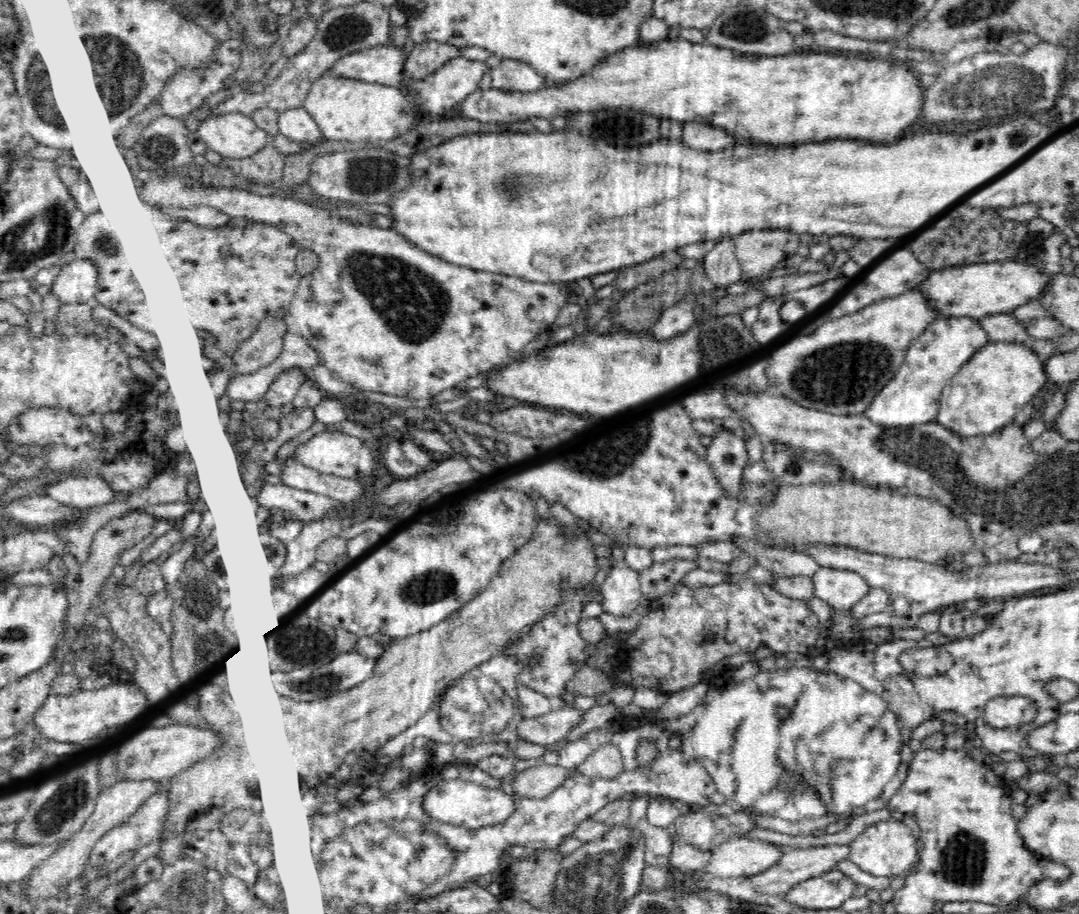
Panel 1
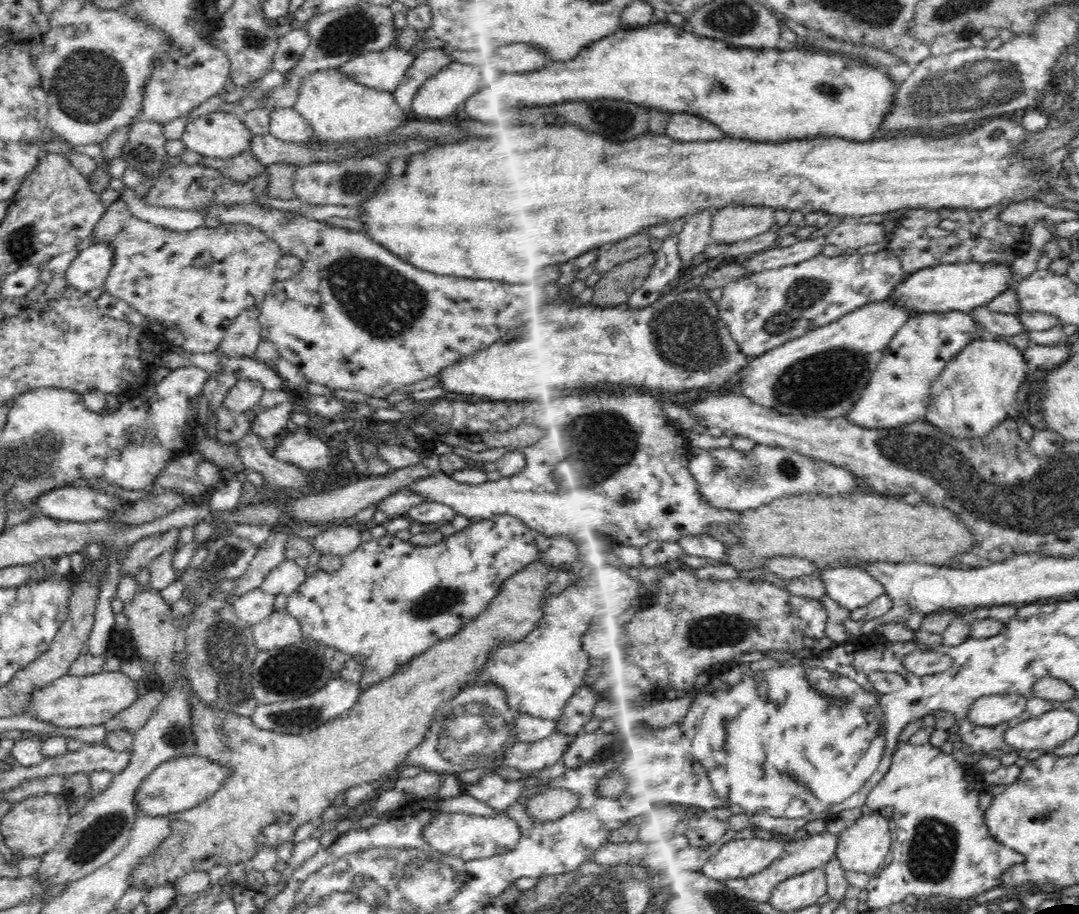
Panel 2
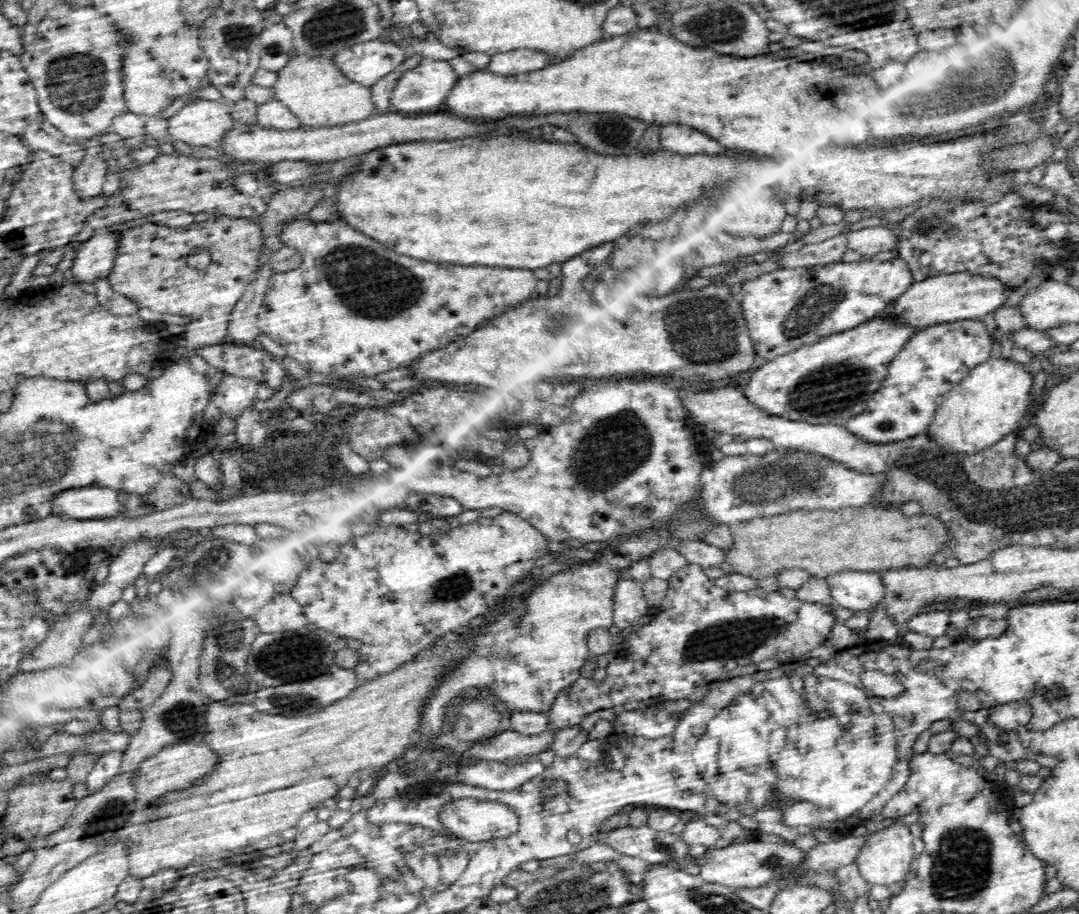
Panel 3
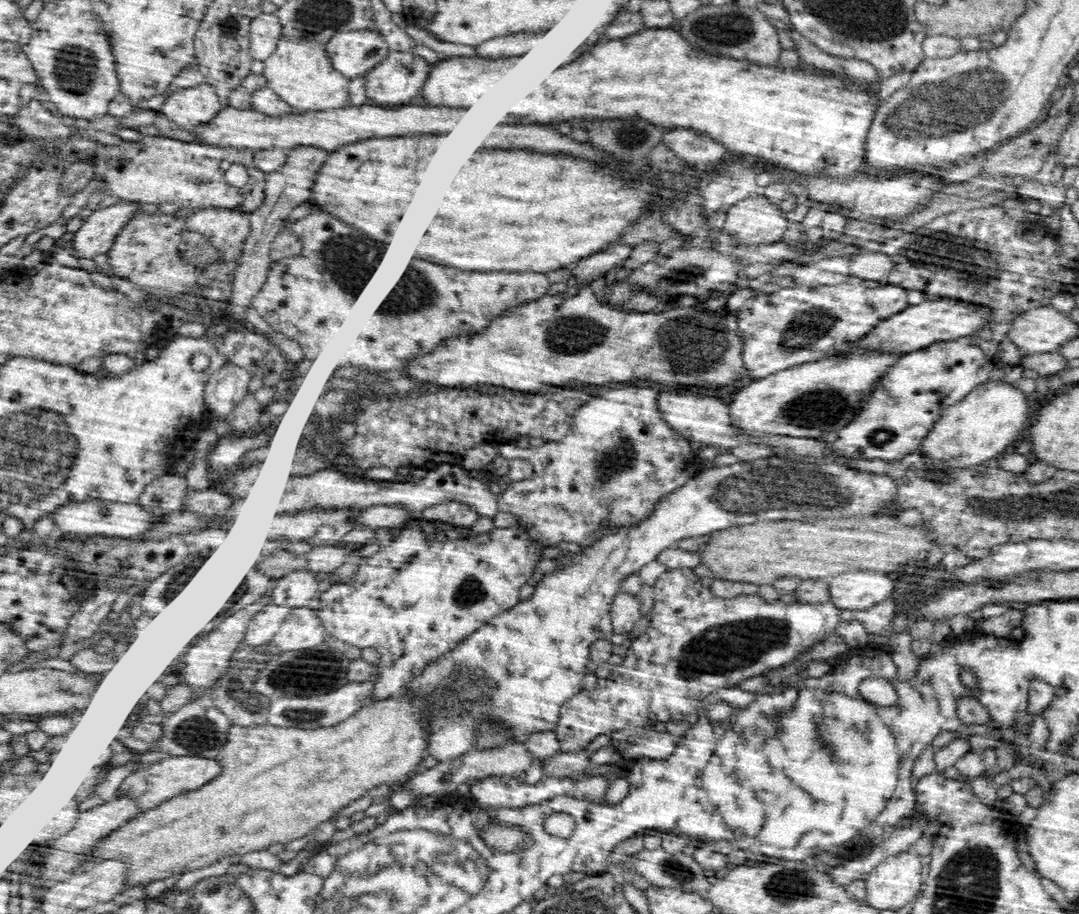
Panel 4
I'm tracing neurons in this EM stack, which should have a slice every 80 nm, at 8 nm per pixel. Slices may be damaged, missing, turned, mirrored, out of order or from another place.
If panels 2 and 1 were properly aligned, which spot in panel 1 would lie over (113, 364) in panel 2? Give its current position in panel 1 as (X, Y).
(110, 374)

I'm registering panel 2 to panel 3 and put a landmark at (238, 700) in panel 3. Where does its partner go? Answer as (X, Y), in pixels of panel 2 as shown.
(232, 716)

